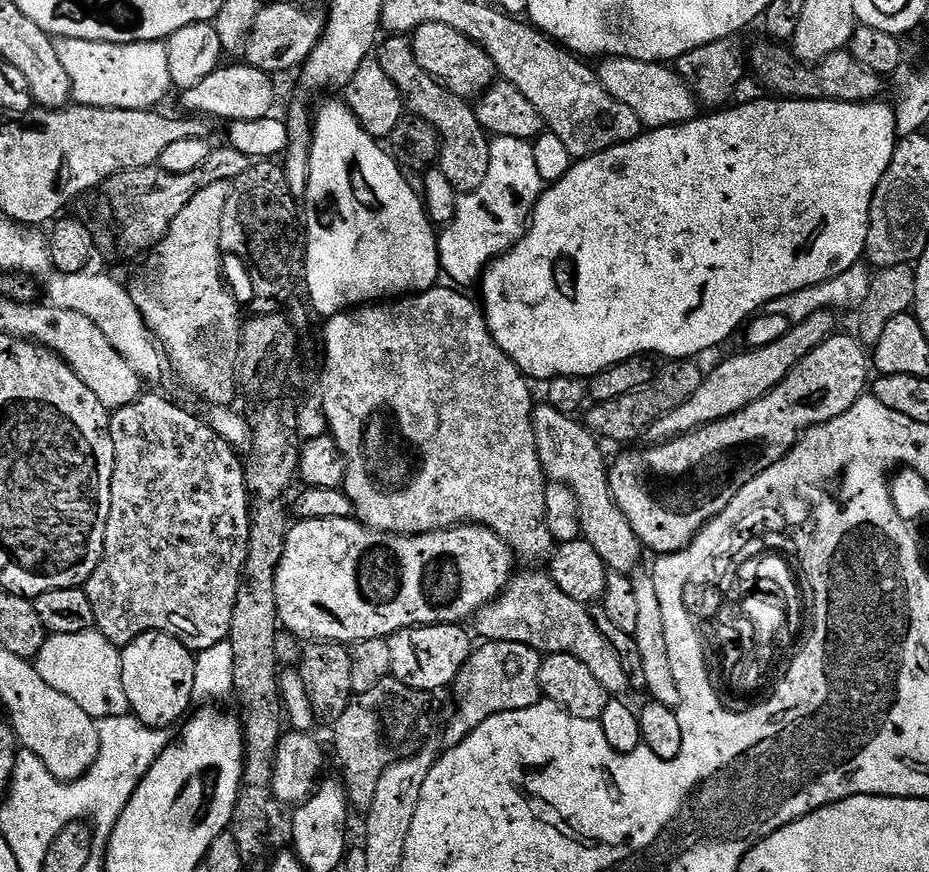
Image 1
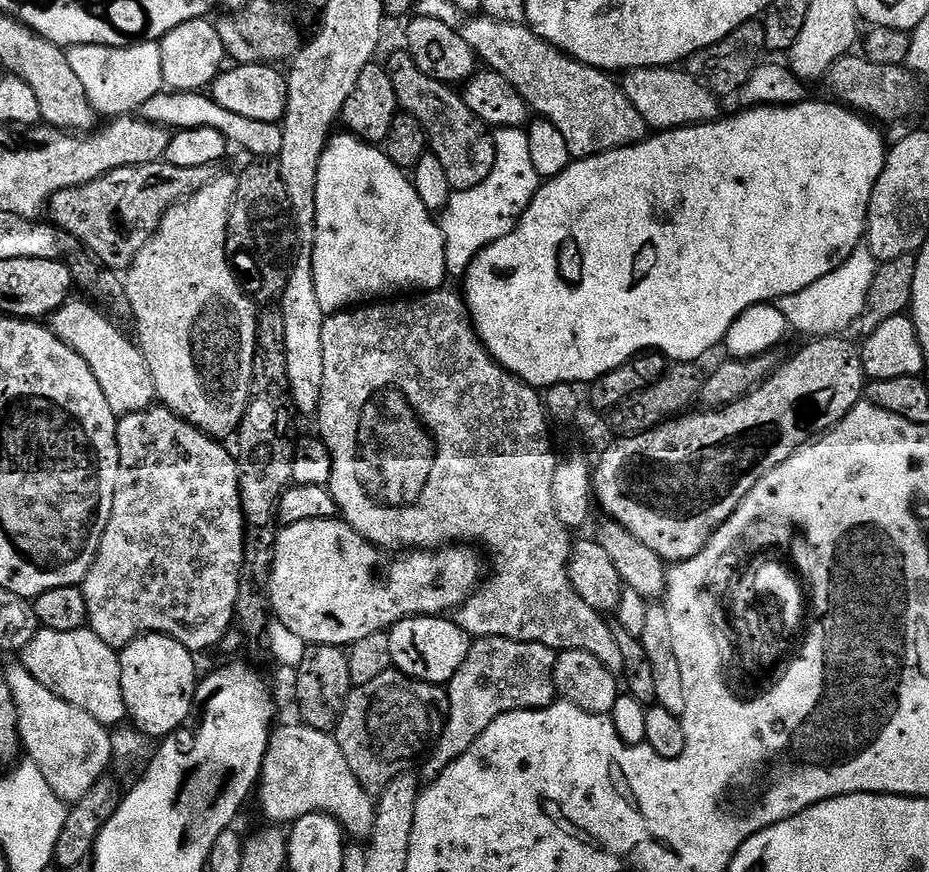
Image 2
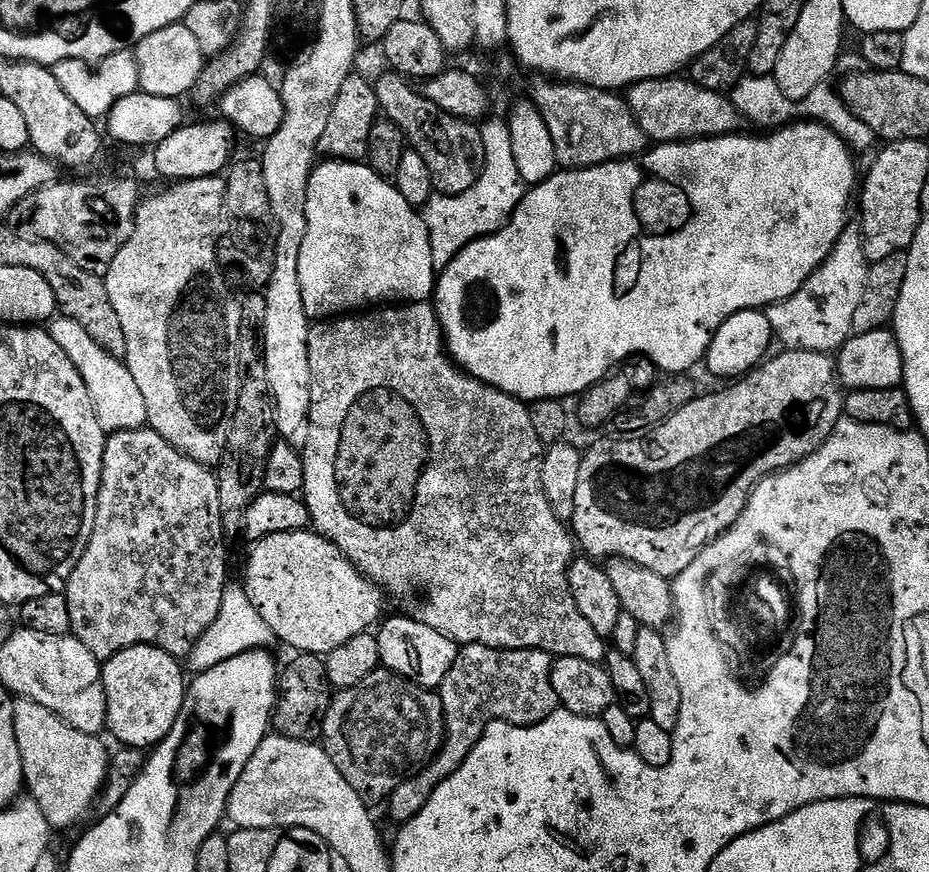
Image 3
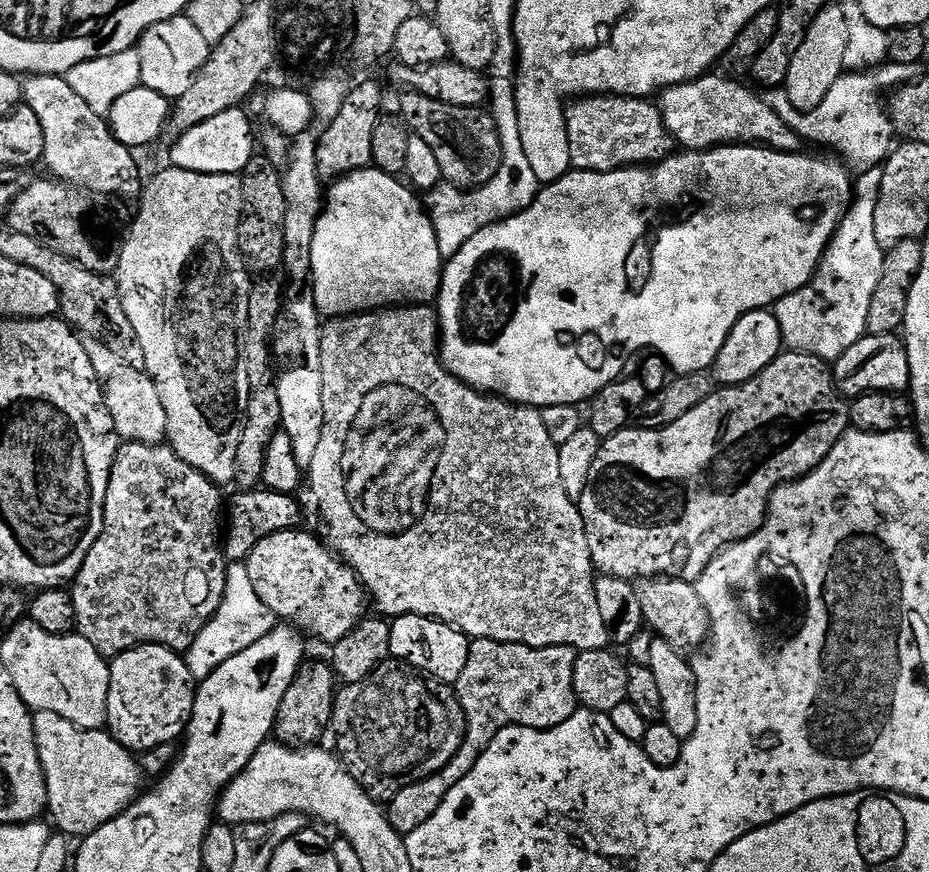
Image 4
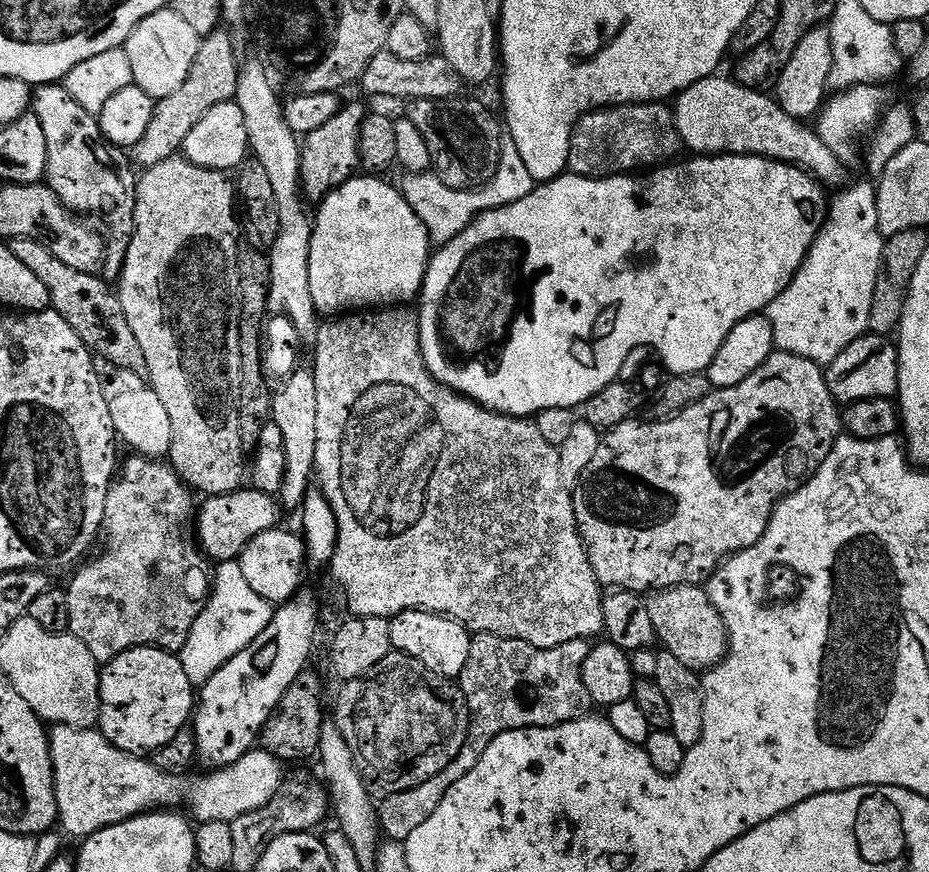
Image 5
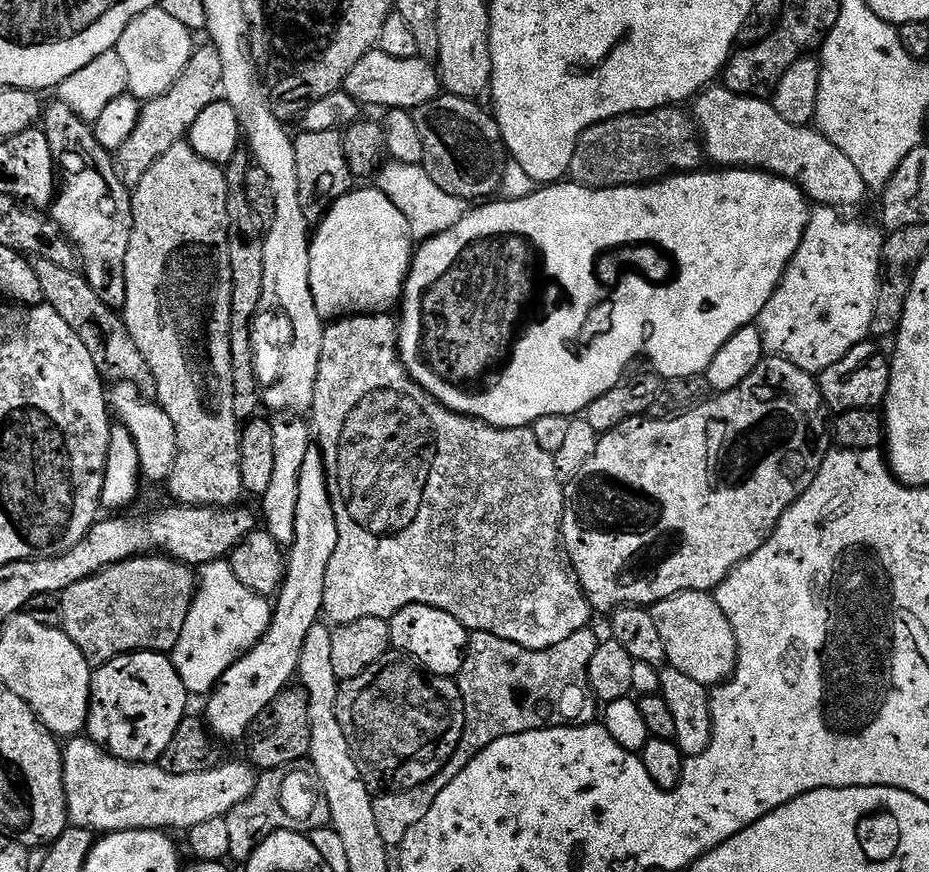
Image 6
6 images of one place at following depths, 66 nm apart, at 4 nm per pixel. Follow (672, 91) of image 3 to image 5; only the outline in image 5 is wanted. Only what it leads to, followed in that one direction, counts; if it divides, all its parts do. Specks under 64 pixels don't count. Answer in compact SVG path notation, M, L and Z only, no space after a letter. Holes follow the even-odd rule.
M720 75L708 76L675 97L676 132L680 135L681 145L687 151L689 148L689 153L698 156L761 156L803 168L832 190L845 183L844 164L822 142L815 127L790 118L771 95L743 88L735 79L728 77L727 80Z

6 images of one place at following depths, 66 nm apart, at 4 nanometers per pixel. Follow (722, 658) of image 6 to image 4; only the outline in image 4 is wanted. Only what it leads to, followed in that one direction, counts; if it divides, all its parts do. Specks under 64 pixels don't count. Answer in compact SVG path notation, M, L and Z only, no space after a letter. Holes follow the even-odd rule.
M641 577L634 582L635 593L638 594L638 602L642 605L642 612L649 618L649 627L652 626L656 631L657 637L662 637L679 652L687 652L698 647L703 641L707 641L711 633L711 620L708 610L705 608L695 585L691 581L682 580L680 577Z

